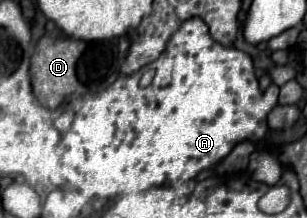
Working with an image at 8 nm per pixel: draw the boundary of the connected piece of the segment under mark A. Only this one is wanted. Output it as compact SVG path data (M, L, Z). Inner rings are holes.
M190 18L186 20L178 32L170 38L166 50L160 54L160 58L152 64L152 68L156 70L156 76L152 80L152 84L148 88L140 88L138 86L138 80L140 80L140 72L132 74L132 76L120 76L114 84L110 84L102 94L98 96L92 96L88 100L86 106L82 106L78 112L76 112L76 120L72 122L70 130L62 136L62 142L60 142L60 148L62 148L62 174L64 174L64 180L70 184L70 186L76 186L84 196L88 198L112 198L112 196L118 196L118 194L128 194L128 192L142 192L142 190L148 190L152 186L168 186L168 184L174 184L174 182L188 182L192 178L196 178L202 170L218 164L232 148L234 144L242 142L242 140L250 140L250 142L258 142L264 138L268 126L266 126L266 116L268 112L277 105L279 96L279 87L275 84L271 85L271 88L266 91L260 90L258 86L258 78L256 78L256 72L254 72L254 64L252 64L252 58L246 54L246 52L240 52L236 48L224 48L222 44L218 44L216 40L212 40L210 32L208 32L208 26L200 20L200 18Z

